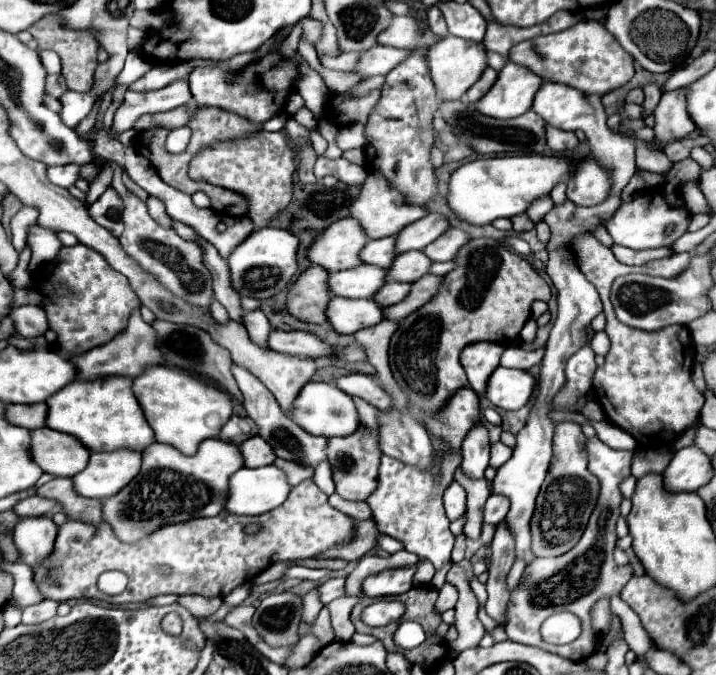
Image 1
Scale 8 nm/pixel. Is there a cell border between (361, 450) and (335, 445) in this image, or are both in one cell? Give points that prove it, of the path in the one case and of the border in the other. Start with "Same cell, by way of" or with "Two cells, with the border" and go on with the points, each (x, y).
Same cell, by way of (348, 449)

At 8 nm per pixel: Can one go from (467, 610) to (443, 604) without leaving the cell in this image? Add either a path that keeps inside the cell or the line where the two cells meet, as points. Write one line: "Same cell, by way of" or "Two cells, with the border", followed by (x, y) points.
Two cells, with the border (445, 580), (454, 584), (459, 591), (459, 599), (454, 608)

